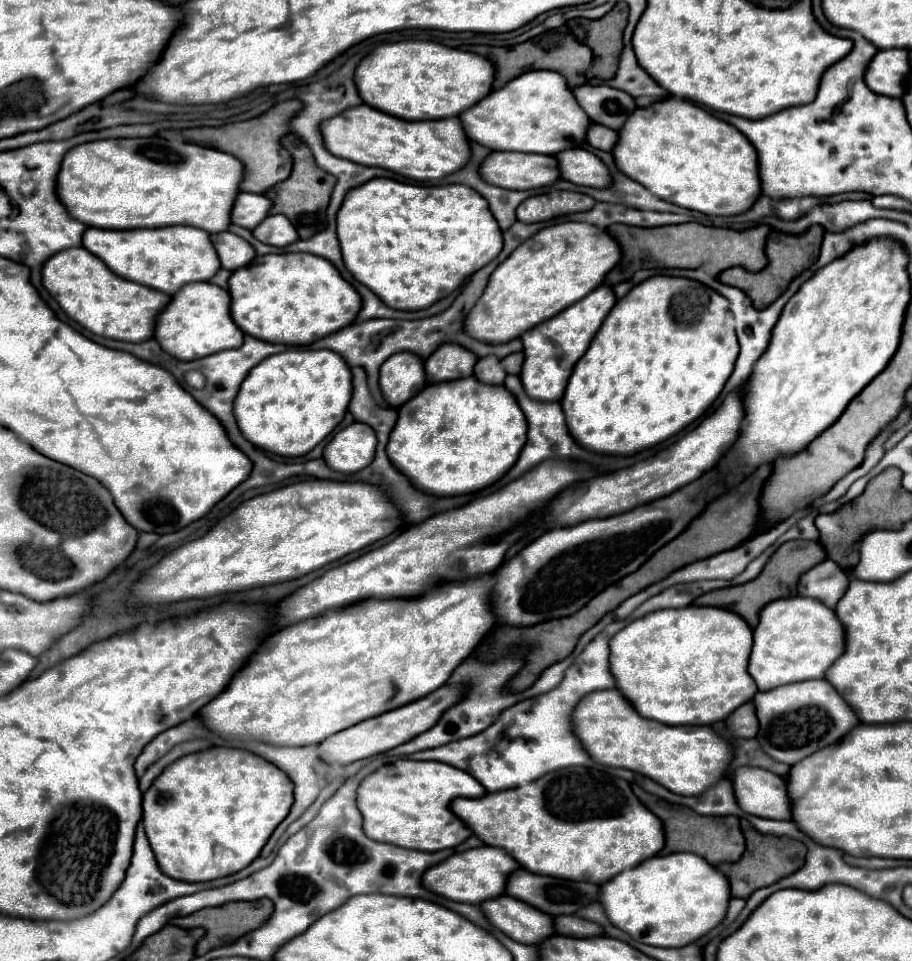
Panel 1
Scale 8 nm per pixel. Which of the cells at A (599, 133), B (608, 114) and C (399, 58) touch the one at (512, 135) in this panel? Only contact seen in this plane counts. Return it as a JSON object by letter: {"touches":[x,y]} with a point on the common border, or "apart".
{"A":{"touches":[587,131]},"B":{"touches":[581,107]},"C":{"touches":[475,103]}}

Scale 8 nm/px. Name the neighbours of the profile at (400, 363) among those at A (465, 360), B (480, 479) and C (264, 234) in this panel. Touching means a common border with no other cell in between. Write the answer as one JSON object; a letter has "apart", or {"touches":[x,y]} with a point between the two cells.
{"A":{"touches":[424,372]},"B":{"touches":[412,397]},"C":"apart"}

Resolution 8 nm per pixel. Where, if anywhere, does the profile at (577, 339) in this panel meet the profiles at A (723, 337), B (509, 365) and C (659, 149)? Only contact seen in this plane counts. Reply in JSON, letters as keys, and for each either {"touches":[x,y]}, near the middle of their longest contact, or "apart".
{"A":{"touches":[586,350]},"B":{"touches":[522,362]},"C":"apart"}

